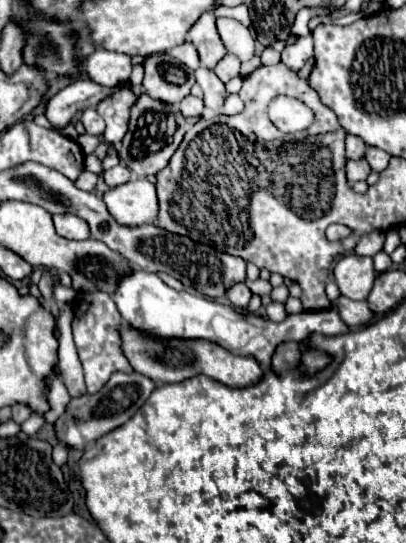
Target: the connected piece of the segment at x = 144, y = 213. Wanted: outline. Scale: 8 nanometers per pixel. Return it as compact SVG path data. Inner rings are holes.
M132 177L128 183L108 189L104 193L104 203L110 215L122 225L144 225L154 223L158 213L156 185L146 177Z

